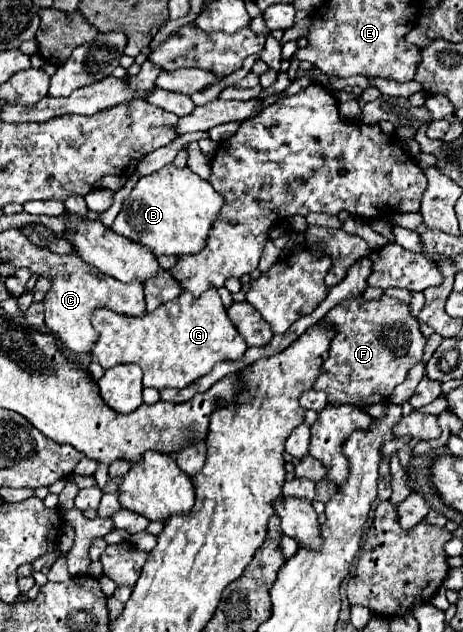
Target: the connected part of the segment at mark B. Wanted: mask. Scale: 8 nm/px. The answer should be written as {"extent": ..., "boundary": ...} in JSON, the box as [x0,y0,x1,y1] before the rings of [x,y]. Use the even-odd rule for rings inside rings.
{"extent":[112,165,224,255],"boundary":[[[164,165],[160,171],[138,179],[132,193],[124,199],[122,211],[112,223],[112,231],[152,249],[154,255],[192,255],[204,247],[206,235],[220,211],[220,203],[224,203],[224,199],[220,199],[220,193],[216,193],[206,179],[202,179],[190,169],[176,169],[172,165]]]}

